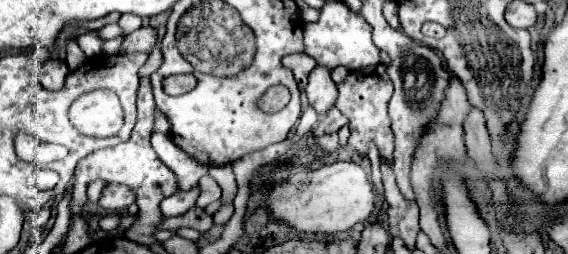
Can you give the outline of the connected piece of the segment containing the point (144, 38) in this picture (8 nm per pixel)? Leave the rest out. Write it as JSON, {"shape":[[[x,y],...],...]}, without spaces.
{"shape":[[[142,25],[140,29],[136,29],[134,33],[126,35],[124,43],[122,43],[122,53],[130,53],[130,51],[144,51],[144,53],[152,53],[152,49],[158,43],[158,33],[154,27],[150,25]]]}

